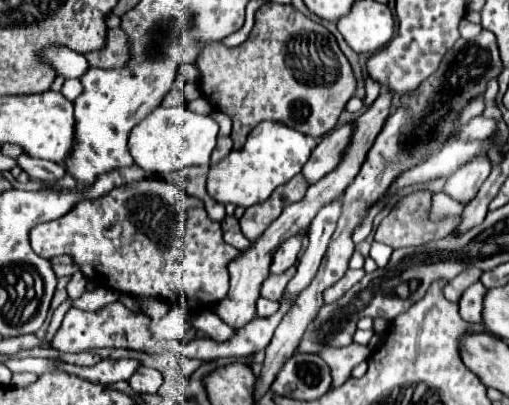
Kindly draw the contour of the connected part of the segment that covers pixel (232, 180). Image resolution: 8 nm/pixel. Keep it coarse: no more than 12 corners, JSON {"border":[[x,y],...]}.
{"border":[[262,121],[210,165],[208,195],[252,207],[298,175],[306,135]]}

